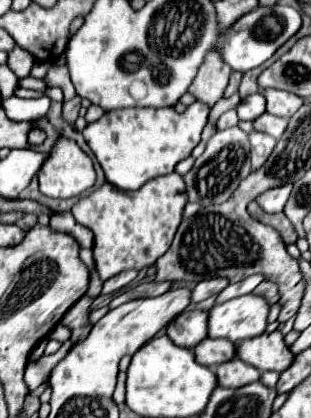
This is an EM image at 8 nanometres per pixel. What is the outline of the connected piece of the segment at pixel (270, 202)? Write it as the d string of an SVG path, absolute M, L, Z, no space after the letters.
M291 183L275 187L275 189L269 189L269 191L265 191L263 195L257 197L257 203L267 213L281 213L285 203L287 203L287 199L289 199L289 195L291 195L291 189L293 189Z

